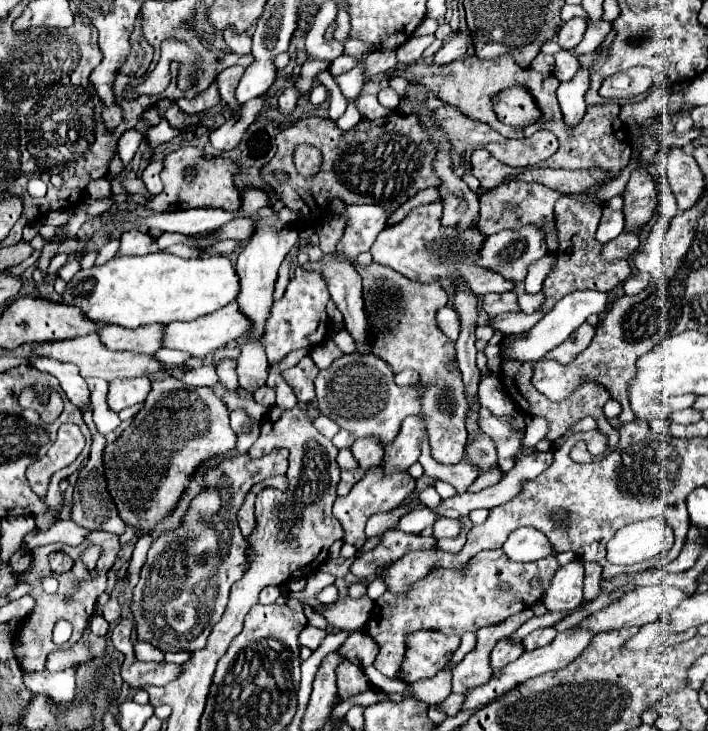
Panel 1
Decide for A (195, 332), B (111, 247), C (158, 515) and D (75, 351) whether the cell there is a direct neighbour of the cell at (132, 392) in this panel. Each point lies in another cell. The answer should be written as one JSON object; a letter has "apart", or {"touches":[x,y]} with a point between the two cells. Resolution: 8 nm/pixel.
{"A":"apart","B":"apart","C":{"touches":[149,393]},"D":{"touches":[129,378]}}

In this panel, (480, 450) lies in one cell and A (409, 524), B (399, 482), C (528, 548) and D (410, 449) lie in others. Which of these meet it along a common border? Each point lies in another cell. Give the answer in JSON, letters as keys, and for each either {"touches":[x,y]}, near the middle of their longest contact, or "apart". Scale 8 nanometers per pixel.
{"A":"apart","B":"apart","C":"apart","D":"apart"}

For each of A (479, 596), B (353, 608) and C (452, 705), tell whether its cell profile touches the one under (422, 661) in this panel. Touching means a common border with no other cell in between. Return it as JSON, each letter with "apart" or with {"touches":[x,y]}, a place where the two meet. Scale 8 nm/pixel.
{"A":{"touches":[420,630]},"B":"apart","C":"apart"}

